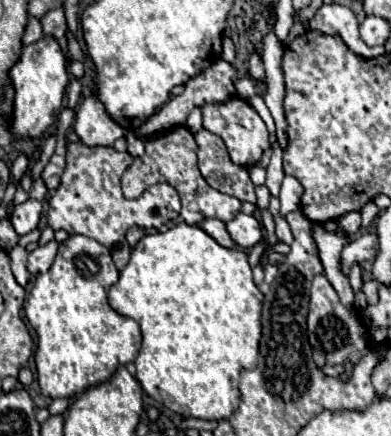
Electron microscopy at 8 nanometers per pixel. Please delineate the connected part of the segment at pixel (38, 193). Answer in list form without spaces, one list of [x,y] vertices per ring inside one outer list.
[[[39,177],[35,180],[29,191],[29,198],[36,199],[38,201],[43,201],[48,192],[43,180]]]

